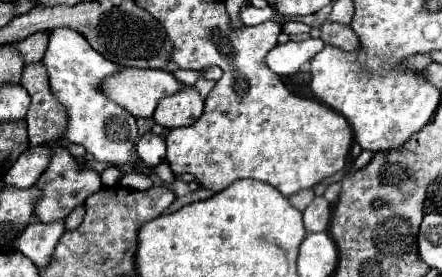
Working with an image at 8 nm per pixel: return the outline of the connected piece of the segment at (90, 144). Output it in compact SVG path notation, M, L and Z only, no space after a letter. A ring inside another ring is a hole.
M56 28L49 33L47 52L43 56L49 86L53 96L63 104L67 112L67 128L65 140L85 146L85 150L101 162L109 162L113 166L131 168L135 160L131 156L133 144L137 138L135 116L127 112L123 106L117 106L101 92L101 82L119 70L117 64L101 56L91 44L71 28Z

